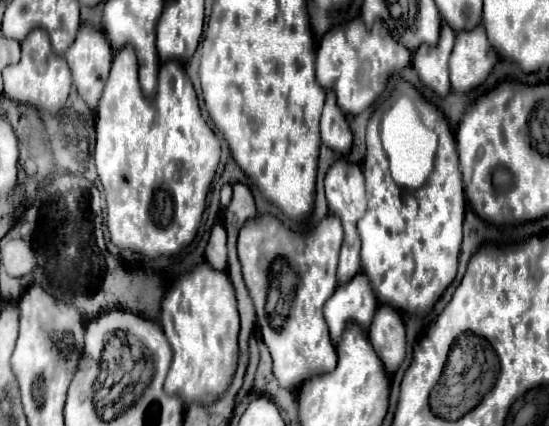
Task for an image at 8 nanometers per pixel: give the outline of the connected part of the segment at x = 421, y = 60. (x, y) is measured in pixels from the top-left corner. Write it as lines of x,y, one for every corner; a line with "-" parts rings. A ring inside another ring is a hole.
443,22
441,26
441,38
437,46
421,44
417,52
413,54
413,68
417,70
421,82
435,90
439,96
447,96
451,92
449,88
449,56
453,50
455,32
449,28
449,24

